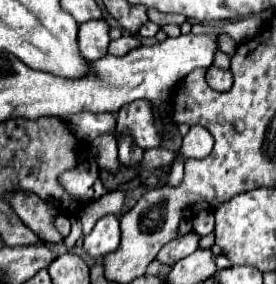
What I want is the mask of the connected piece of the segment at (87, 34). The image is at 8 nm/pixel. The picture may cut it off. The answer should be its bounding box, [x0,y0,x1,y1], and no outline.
[78,20,108,62]

